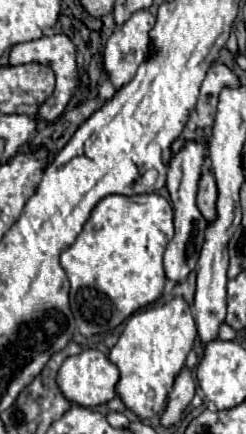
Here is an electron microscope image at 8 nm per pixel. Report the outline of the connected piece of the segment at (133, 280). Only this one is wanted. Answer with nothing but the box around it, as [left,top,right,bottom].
[60,194,174,336]

